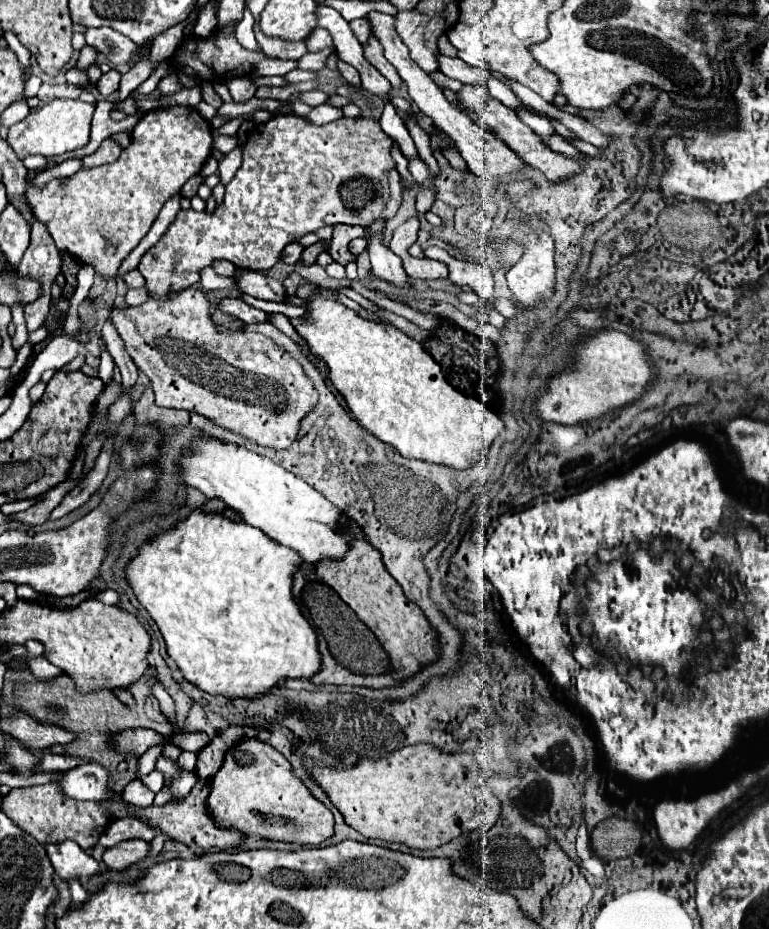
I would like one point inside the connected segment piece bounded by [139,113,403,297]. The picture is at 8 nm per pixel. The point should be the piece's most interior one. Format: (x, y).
(296, 177)

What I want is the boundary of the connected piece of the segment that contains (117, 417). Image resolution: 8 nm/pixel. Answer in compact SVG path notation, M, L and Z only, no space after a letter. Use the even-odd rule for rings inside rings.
M123 395L111 409L109 409L109 421L111 423L121 423L131 411L131 397Z

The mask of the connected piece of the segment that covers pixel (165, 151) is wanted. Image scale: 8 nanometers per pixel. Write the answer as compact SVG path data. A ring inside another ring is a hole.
M169 107L165 111L147 113L135 125L131 137L131 145L123 149L121 157L115 163L99 165L93 169L79 169L71 177L51 179L45 187L29 185L25 191L25 201L31 207L33 217L43 223L53 237L59 253L69 253L83 265L93 265L95 273L103 279L115 279L115 273L121 261L139 245L139 241L147 235L153 221L157 219L163 203L173 197L189 177L201 171L203 163L211 155L213 135L207 121L199 115L195 107ZM119 235L119 247L107 241L107 237L115 239Z

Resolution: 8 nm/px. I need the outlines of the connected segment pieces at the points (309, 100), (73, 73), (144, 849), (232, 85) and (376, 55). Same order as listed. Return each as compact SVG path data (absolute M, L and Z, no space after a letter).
M307 91L307 93L301 95L301 99L303 99L307 105L317 107L317 105L323 105L323 103L329 99L329 95L323 93L323 91Z
M71 67L67 73L65 73L65 79L73 85L89 85L89 77L87 77L87 71L85 69L79 69L79 67Z
M131 839L131 841L119 843L111 849L105 849L103 863L113 871L125 871L133 863L139 863L141 859L145 859L147 853L149 853L149 843L139 841L139 839Z
M243 75L243 77L233 77L227 81L227 87L229 87L229 93L235 101L247 101L255 95L257 91L257 85L253 83L253 79L249 75Z
M373 35L369 37L369 45L365 47L365 59L367 59L383 77L387 77L387 81L389 81L393 87L399 87L399 85L401 85L401 79L399 79L395 67L385 59L383 47L381 47L381 43L379 43Z

